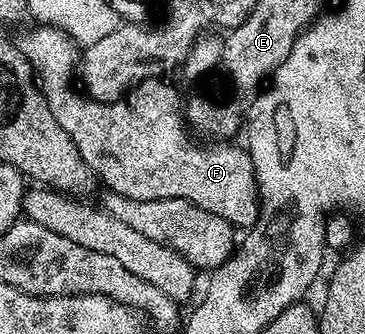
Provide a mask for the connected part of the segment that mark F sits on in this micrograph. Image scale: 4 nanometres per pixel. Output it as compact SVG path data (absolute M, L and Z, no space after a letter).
M37 24L34 25L34 28L24 32L19 38L17 37L16 44L32 65L35 80L38 82L41 92L44 93L46 103L49 104L50 111L54 113L54 117L57 119L59 126L73 140L74 146L78 149L78 154L85 160L85 163L92 169L96 177L103 184L104 181L108 184L107 188L111 192L117 193L118 195L126 195L126 199L134 199L135 201L145 201L146 199L186 199L187 201L193 201L200 209L205 209L214 215L218 215L222 219L226 219L233 227L240 227L240 225L244 225L243 227L251 227L255 225L257 219L260 217L260 188L256 182L256 172L254 171L252 156L248 154L247 148L240 146L239 149L238 146L232 145L236 143L204 143L208 145L199 145L195 141L197 138L193 136L189 126L186 124L186 118L182 112L182 97L180 101L180 93L174 86L167 85L164 79L160 77L147 77L146 80L140 81L134 88L128 90L126 96L121 100L115 101L114 103L93 101L91 97L82 95L81 90L74 84L74 74L78 69L78 46L61 29L54 29L51 25Z

